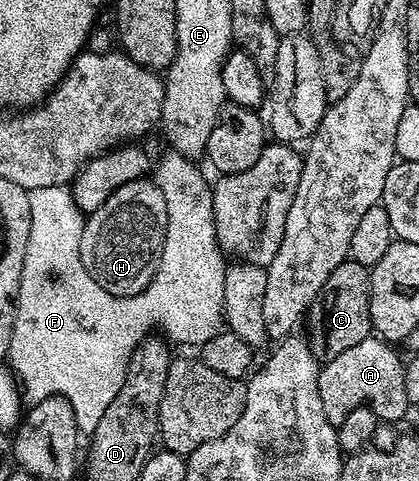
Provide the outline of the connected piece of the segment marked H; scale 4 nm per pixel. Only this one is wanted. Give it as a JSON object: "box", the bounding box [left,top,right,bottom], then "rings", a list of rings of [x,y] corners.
{"box":[80,178,167,297],"rings":[[[140,178],[123,184],[107,201],[86,217],[80,236],[80,258],[85,270],[107,291],[108,297],[138,296],[149,286],[158,268],[162,252],[163,231],[167,224],[165,196],[154,179]]]}

